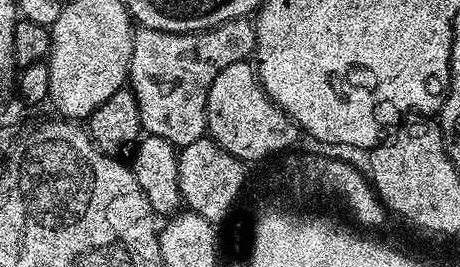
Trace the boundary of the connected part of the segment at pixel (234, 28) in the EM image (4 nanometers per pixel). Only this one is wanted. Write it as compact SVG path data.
M237 17L200 33L139 28L134 34L128 88L140 107L143 130L151 137L168 139L175 147L196 143L196 139L207 136L206 100L212 79L228 63L247 60L257 43L258 30L250 17Z

